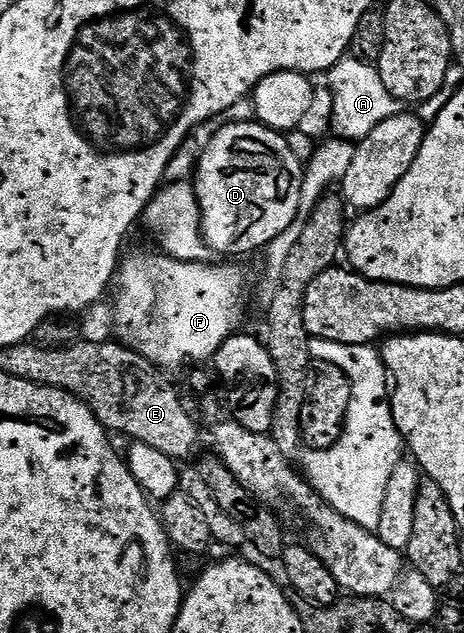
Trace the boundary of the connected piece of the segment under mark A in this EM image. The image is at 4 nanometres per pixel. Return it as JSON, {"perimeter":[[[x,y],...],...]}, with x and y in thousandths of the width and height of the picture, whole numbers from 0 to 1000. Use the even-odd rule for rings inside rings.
{"perimeter":[[[744,90],[718,103],[705,114],[707,137],[716,142],[716,207],[726,220],[774,223],[787,220],[823,191],[864,180],[866,166],[823,134],[817,111],[782,93]]]}

